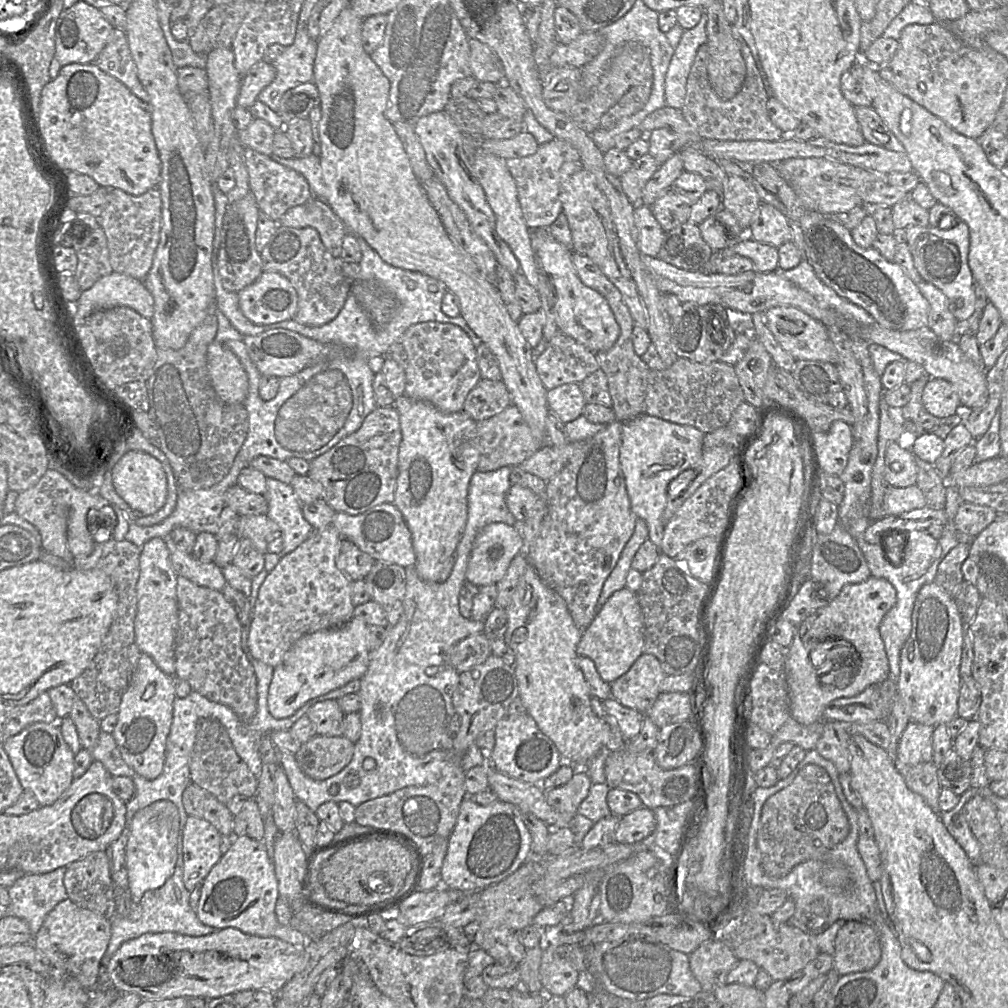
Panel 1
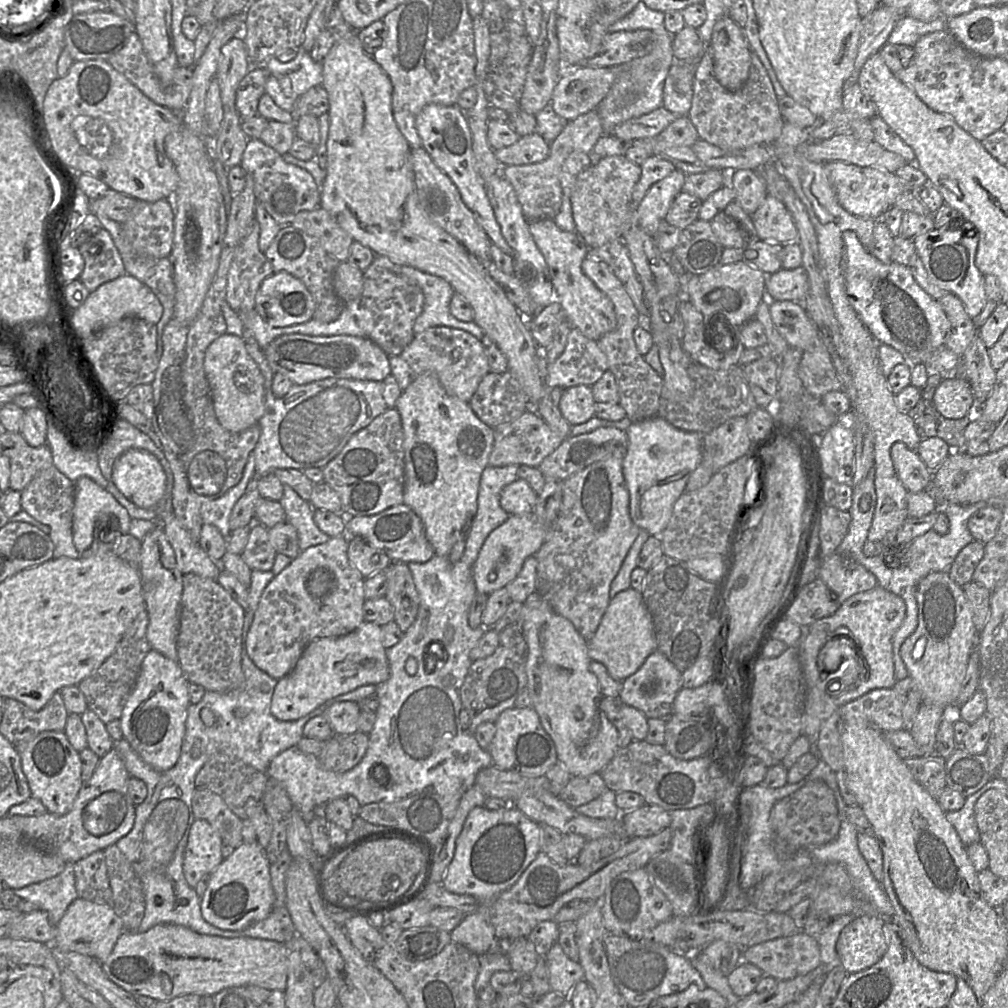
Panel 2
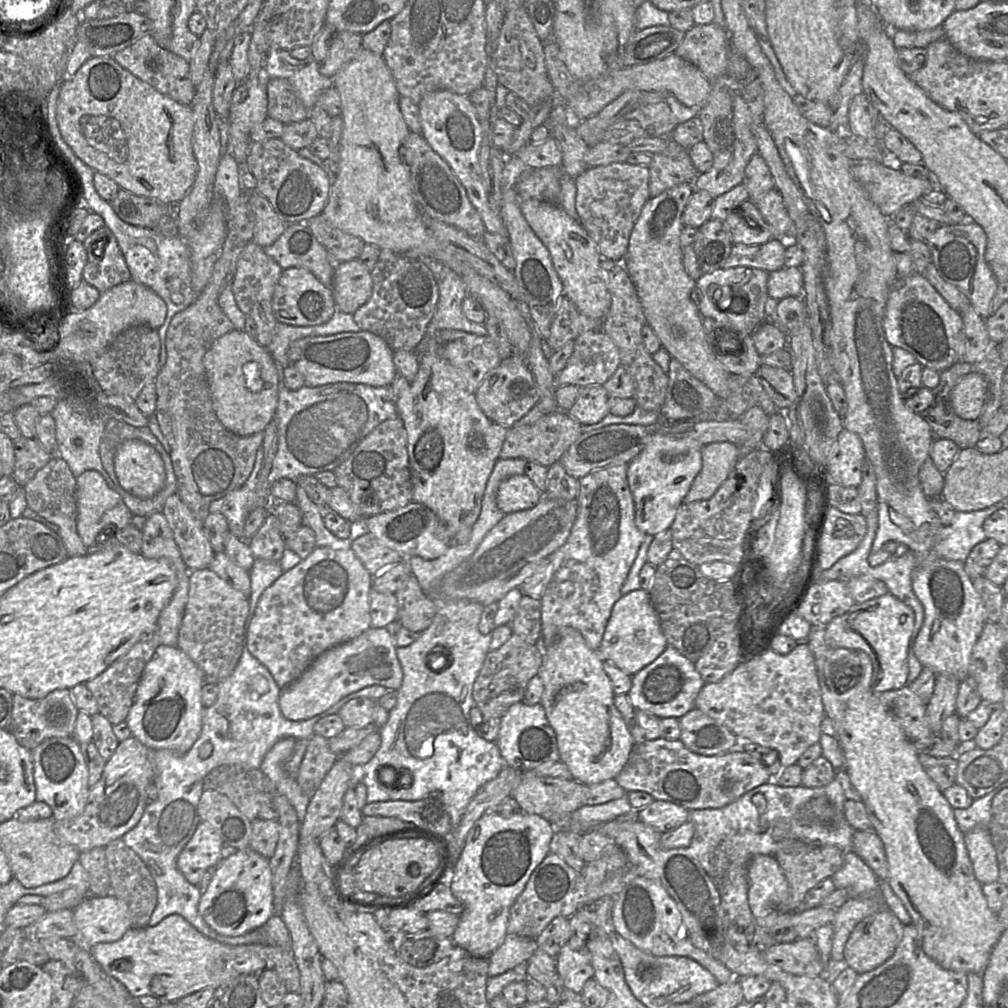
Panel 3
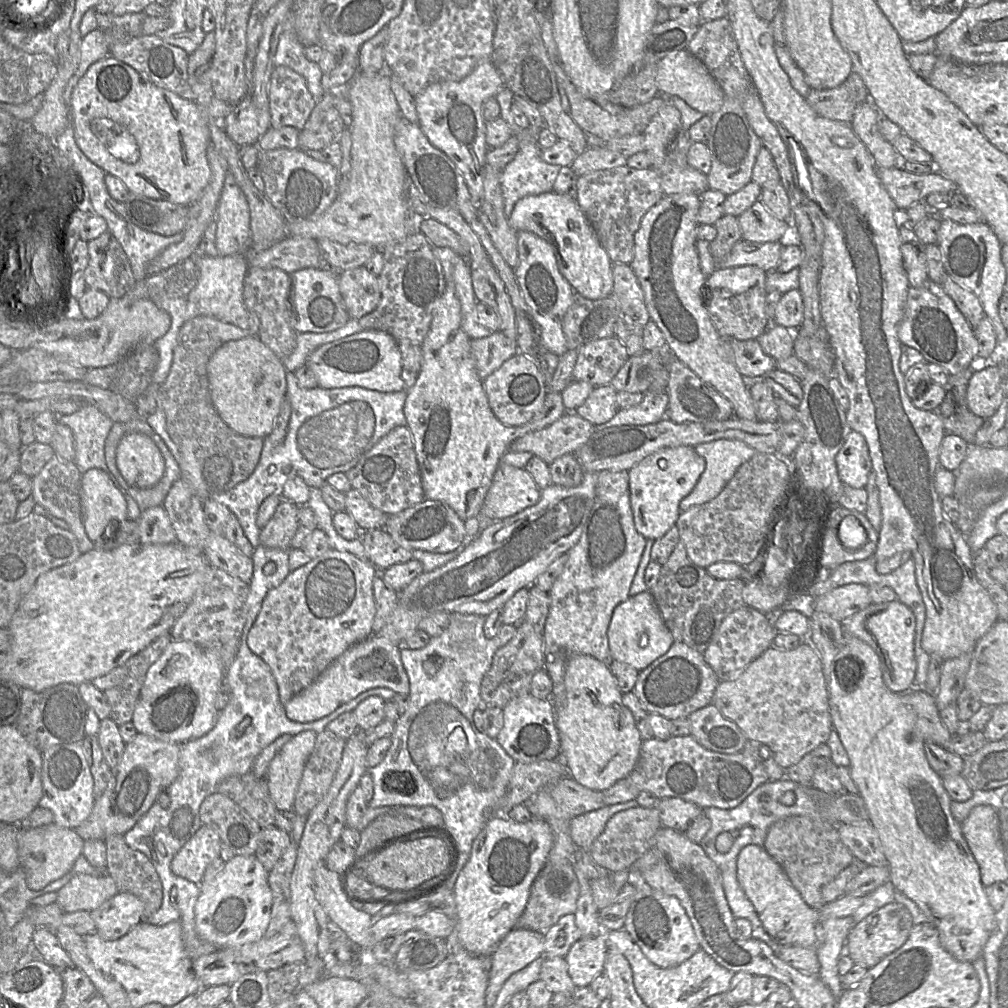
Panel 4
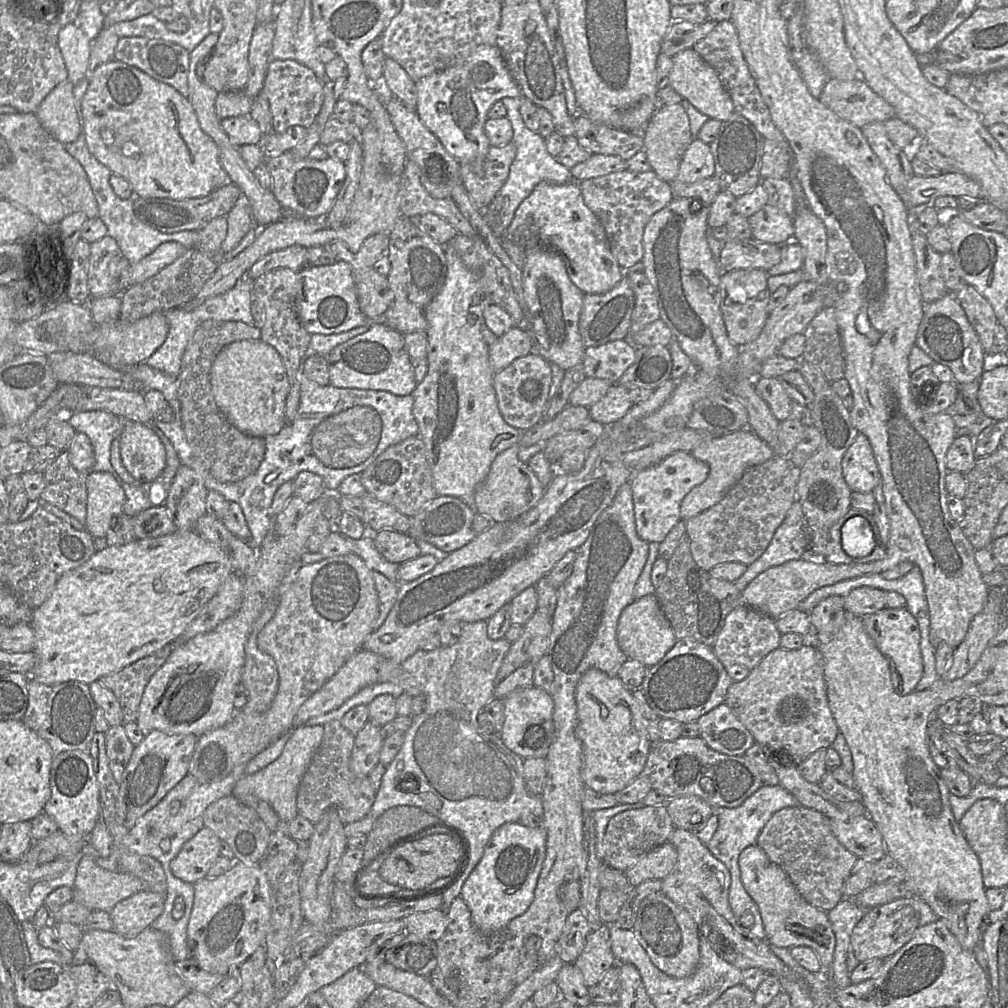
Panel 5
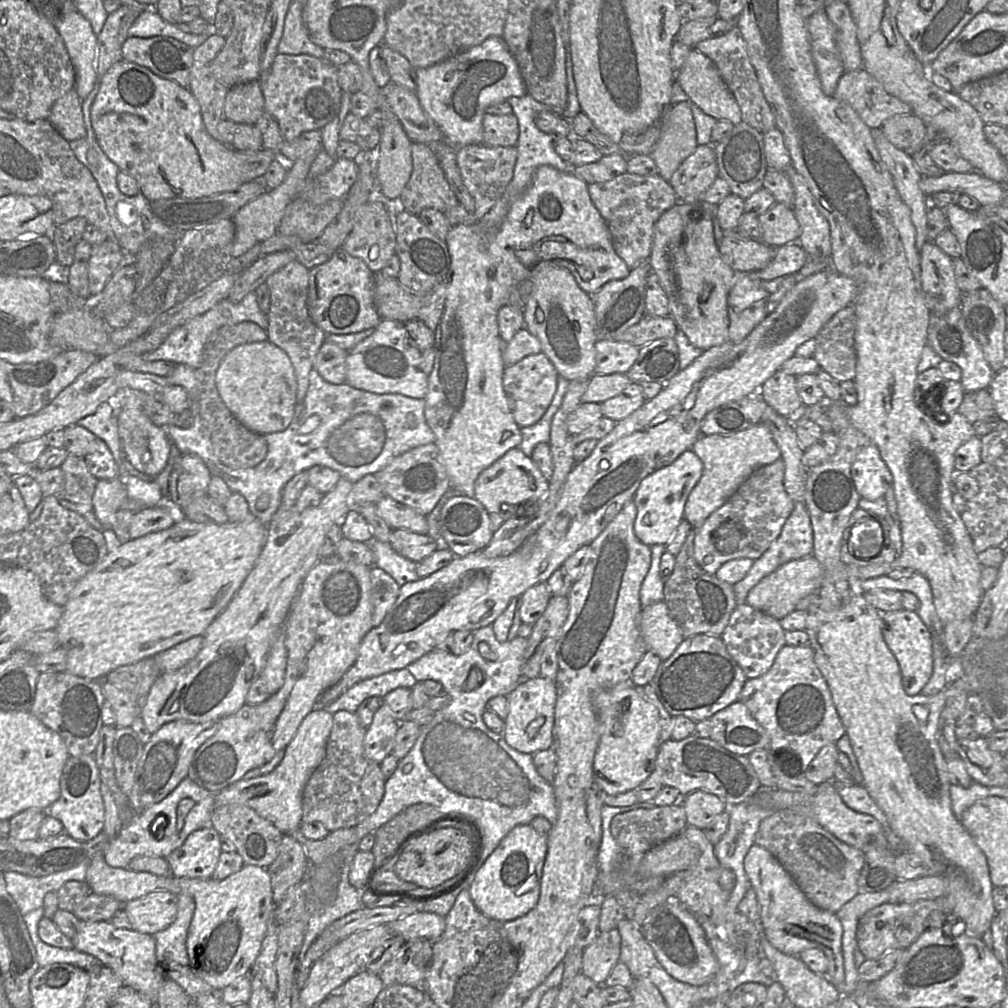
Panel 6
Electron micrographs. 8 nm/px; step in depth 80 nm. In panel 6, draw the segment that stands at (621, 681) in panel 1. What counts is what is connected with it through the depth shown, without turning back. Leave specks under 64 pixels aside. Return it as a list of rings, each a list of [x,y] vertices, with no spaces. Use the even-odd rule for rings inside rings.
[[[698,634],[682,641],[671,657],[660,664],[649,684],[672,717],[685,716],[701,722],[737,702],[746,681],[721,637]]]

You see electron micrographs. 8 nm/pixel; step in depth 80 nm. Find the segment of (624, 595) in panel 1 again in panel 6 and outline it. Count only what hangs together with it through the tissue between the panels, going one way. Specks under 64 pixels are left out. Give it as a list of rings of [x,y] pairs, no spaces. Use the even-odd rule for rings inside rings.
[[[664,601],[641,610],[639,628],[647,651],[657,655],[662,662],[669,659],[684,640]]]

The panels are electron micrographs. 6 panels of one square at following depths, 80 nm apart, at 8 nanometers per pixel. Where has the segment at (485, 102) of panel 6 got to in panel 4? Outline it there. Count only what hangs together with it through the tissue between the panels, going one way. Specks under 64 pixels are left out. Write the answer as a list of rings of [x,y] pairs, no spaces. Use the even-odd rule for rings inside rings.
[[[490,59],[480,62],[465,78],[432,83],[415,97],[418,125],[430,143],[444,152],[460,170],[477,209],[481,207],[484,197],[483,167],[490,150],[486,143],[486,121],[482,115],[482,104],[489,98],[495,98],[504,87]]]

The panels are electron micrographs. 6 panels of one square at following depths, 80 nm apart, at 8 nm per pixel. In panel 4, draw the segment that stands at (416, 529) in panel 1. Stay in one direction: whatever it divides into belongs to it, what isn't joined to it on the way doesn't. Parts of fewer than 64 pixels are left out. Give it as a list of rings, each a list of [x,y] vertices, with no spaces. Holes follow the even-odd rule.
[[[448,282],[443,295],[434,304],[432,322],[421,344],[421,370],[415,384],[406,390],[407,397],[403,410],[407,421],[406,426],[413,437],[426,500],[436,500],[448,505],[462,520],[466,521],[480,514],[500,459],[517,439],[517,430],[515,426],[500,422],[492,412],[483,380],[478,375],[475,360],[471,354],[471,338],[463,331],[461,322],[461,303],[456,296],[454,284]]]

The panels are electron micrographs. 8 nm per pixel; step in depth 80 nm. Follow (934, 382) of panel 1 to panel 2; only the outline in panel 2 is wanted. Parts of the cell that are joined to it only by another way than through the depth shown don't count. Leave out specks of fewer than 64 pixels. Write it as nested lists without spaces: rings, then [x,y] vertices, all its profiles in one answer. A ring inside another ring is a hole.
[[[944,378],[936,388],[932,402],[944,418],[960,419],[970,414],[975,397],[967,380]]]

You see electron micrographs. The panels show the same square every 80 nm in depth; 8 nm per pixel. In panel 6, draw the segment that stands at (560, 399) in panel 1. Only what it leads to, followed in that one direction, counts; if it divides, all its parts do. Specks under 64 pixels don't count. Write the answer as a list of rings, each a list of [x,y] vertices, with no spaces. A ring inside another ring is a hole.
[[[631,383],[619,395],[602,402],[600,407],[603,417],[618,422],[631,415],[645,402],[642,385]]]

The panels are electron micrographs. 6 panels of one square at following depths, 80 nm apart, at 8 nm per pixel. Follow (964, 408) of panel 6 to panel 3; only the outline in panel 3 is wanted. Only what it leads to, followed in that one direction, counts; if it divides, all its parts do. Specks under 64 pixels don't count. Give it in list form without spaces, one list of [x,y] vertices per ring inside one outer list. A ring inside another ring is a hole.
[[[960,361],[953,366],[940,371],[940,381],[937,387],[933,389],[934,402],[923,411],[921,416],[929,424],[934,438],[946,438],[952,440],[960,449],[974,447],[980,439],[980,421],[963,419],[957,416],[951,404],[951,391],[955,385],[968,373],[971,373],[971,364]]]

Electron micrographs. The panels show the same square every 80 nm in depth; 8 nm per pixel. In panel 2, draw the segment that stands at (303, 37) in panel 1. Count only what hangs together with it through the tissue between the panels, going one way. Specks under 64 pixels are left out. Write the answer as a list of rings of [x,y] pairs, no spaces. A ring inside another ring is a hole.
[[[302,46],[299,47],[297,56],[294,59],[281,62],[277,57],[272,56],[263,66],[268,74],[265,93],[273,99],[278,107],[289,112],[299,96],[311,87],[322,85],[323,82],[322,64],[315,61]]]

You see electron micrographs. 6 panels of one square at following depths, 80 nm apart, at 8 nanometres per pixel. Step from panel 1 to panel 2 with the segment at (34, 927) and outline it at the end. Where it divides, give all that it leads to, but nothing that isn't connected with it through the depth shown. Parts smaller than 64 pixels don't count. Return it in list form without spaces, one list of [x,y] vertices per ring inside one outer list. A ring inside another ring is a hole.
[[[67,864],[60,874],[13,891],[34,908],[47,913],[50,923],[56,925],[70,903],[78,898],[74,867]]]

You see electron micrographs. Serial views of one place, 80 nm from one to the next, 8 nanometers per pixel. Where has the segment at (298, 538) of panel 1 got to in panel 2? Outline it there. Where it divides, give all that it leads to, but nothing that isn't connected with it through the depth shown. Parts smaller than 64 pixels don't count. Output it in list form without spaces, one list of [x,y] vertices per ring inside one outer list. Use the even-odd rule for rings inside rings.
[[[284,485],[281,503],[287,523],[293,525],[298,533],[301,550],[327,542],[331,537],[322,532],[314,521],[314,508],[310,502],[288,485]]]

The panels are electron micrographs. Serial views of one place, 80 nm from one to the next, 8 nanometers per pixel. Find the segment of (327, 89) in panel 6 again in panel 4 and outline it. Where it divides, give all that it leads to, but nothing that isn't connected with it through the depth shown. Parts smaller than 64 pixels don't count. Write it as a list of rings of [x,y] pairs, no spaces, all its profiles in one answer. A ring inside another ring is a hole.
[[[280,65],[273,68],[268,96],[271,128],[292,126],[302,130],[316,106],[316,101],[308,90],[305,78],[287,66]]]

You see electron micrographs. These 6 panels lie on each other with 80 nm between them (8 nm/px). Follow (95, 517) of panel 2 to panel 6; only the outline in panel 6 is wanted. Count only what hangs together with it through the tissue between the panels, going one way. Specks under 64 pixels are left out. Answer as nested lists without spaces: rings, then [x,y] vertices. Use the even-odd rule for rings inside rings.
[[[121,478],[97,480],[92,507],[96,518],[106,529],[112,529],[115,513],[126,499],[126,488]]]

